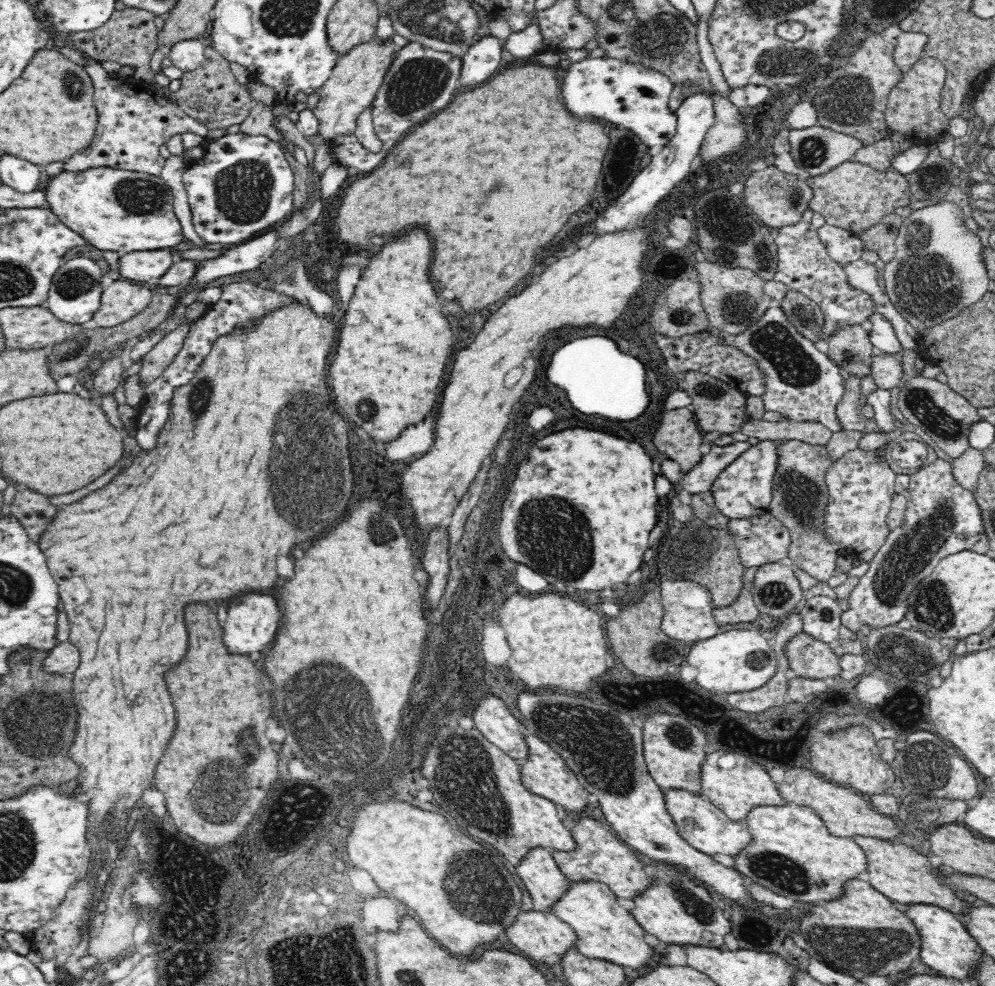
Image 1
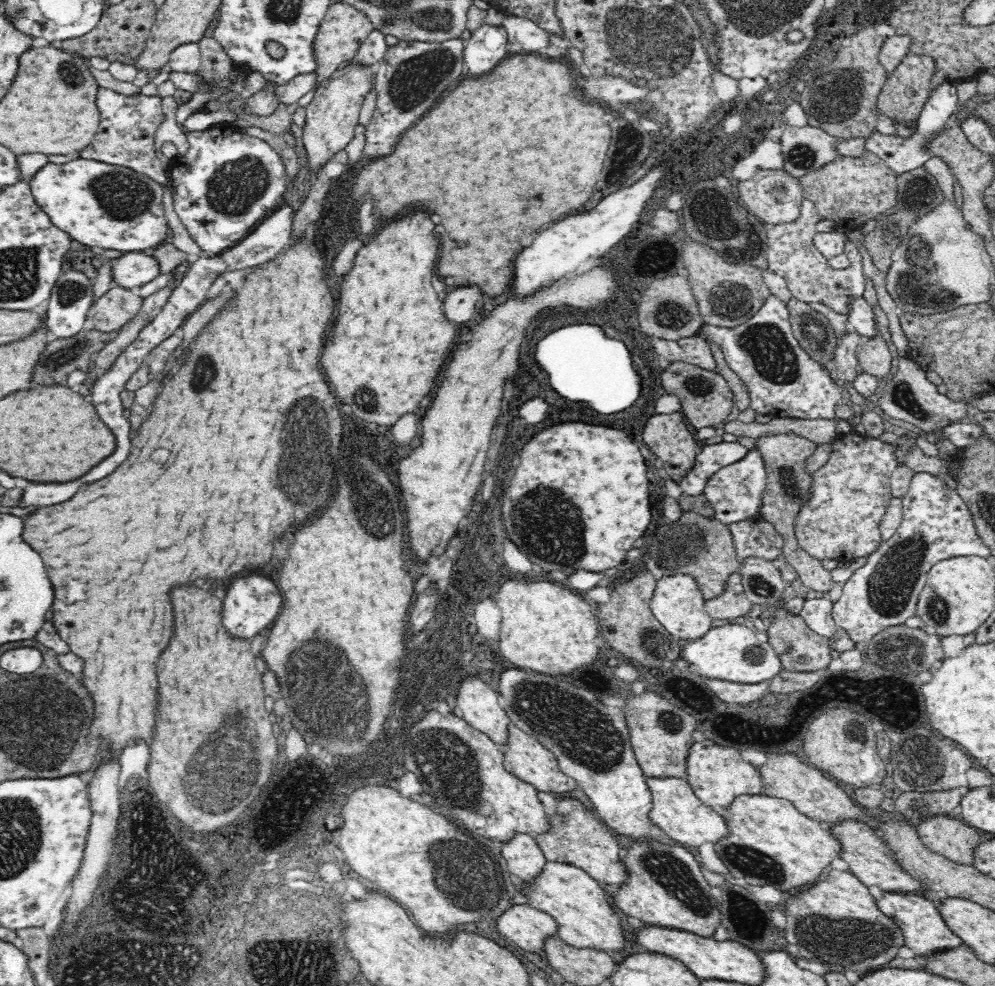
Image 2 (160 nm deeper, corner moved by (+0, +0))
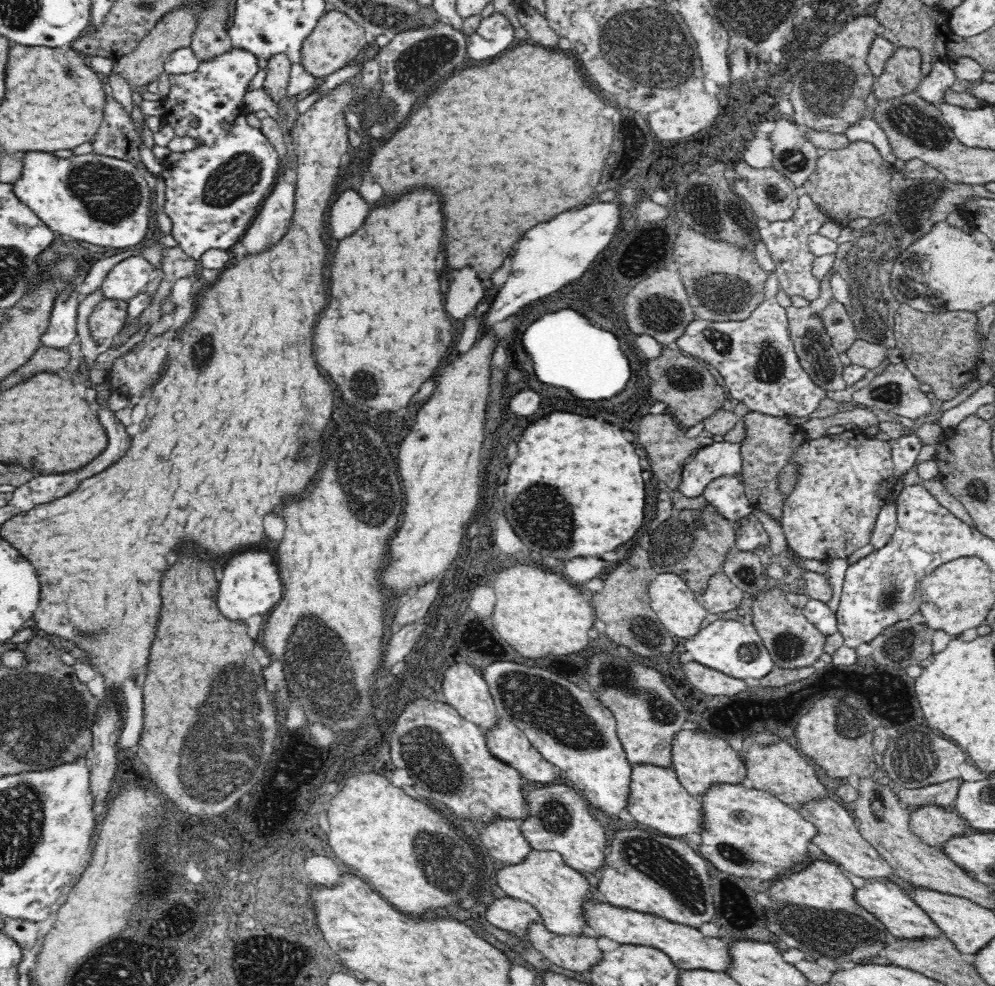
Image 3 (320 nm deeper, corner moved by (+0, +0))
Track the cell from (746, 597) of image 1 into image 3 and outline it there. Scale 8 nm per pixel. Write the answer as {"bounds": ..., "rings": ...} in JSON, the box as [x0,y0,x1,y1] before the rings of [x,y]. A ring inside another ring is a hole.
{"bounds":[699,572,744,614],"rings":[[[716,572],[708,582],[704,594],[699,595],[699,603],[710,614],[724,614],[736,610],[742,602],[744,594],[724,572]]]}

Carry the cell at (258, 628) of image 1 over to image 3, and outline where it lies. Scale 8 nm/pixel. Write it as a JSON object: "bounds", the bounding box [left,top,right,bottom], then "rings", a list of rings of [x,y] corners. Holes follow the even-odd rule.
{"bounds":[218,552,284,622],"rings":[[[244,552],[244,556],[232,558],[232,564],[224,568],[218,592],[218,608],[230,622],[246,622],[252,616],[266,616],[283,598],[284,589],[273,558],[266,552]]]}

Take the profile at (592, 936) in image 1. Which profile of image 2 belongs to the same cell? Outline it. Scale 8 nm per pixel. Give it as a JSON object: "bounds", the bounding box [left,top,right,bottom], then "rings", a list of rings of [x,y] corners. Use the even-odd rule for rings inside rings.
{"bounds":[520,862,628,954],"rings":[[[546,862],[546,868],[536,882],[526,885],[520,881],[520,884],[522,896],[527,900],[526,904],[554,917],[559,923],[558,938],[570,946],[580,951],[591,948],[592,951],[608,954],[622,952],[626,948],[628,934],[622,926],[622,920],[618,920],[618,912],[608,902],[602,884],[585,870],[569,864]]]}

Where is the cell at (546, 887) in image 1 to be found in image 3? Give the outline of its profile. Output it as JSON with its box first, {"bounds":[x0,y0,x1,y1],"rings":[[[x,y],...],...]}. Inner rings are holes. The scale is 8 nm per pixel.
{"bounds":[478,820,532,866],"rings":[[[496,820],[478,827],[478,836],[489,854],[507,866],[518,866],[532,854],[532,845],[514,820]]]}

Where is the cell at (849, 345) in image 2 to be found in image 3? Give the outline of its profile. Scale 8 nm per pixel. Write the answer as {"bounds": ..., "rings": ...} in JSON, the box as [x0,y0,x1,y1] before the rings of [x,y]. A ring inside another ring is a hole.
{"bounds":[822,299,859,354],"rings":[[[835,299],[822,310],[822,321],[826,325],[826,333],[832,337],[834,348],[840,354],[846,354],[859,339],[851,316]]]}

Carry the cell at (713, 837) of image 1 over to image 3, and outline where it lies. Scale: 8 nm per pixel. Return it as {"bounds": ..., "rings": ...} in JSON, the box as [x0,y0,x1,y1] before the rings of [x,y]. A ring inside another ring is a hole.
{"bounds":[628,764,706,839],"rings":[[[653,764],[632,765],[632,796],[628,812],[638,822],[664,832],[664,836],[684,839],[688,834],[702,834],[706,828],[706,811],[701,800],[692,796],[678,780],[674,767],[660,768]]]}

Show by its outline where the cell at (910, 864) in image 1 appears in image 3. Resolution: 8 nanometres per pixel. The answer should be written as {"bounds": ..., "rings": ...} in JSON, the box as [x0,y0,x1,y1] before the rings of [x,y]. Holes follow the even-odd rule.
{"bounds":[796,799,895,883],"rings":[[[824,799],[812,802],[812,804],[800,804],[796,808],[804,816],[804,819],[812,821],[812,824],[818,827],[818,836],[812,840],[812,843],[818,846],[826,855],[836,860],[842,870],[846,870],[846,873],[850,872],[858,878],[868,878],[868,880],[880,883],[884,883],[888,880],[888,876],[895,873],[892,870],[892,865],[888,864],[888,861],[882,858],[876,848],[871,846],[860,834],[856,818],[850,815],[850,810],[846,810],[846,807],[842,804],[832,799]]]}

